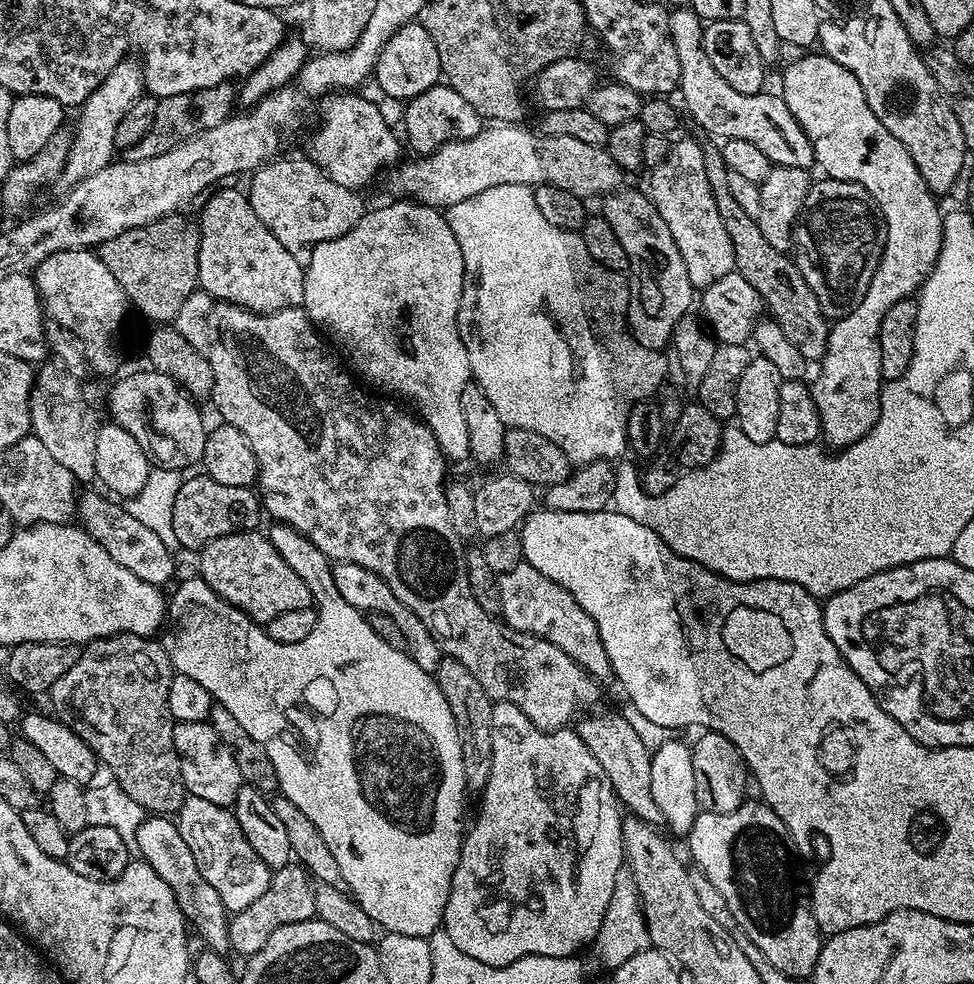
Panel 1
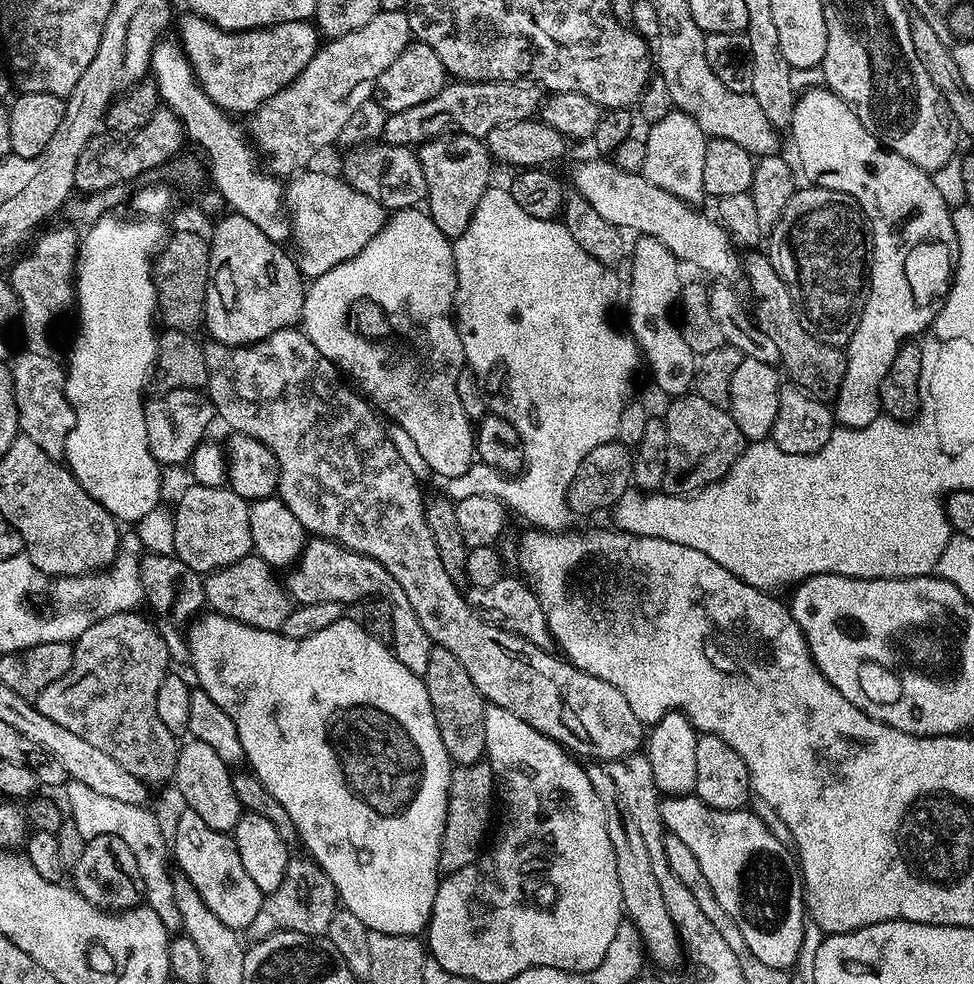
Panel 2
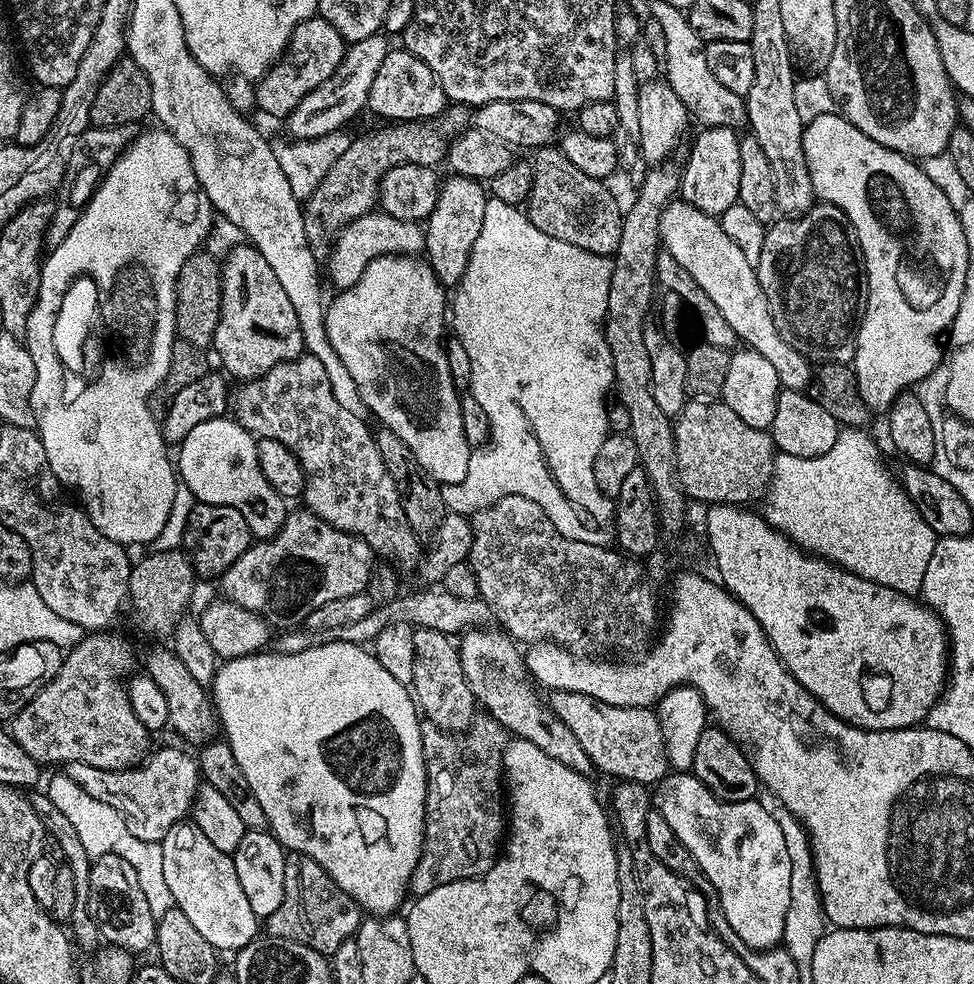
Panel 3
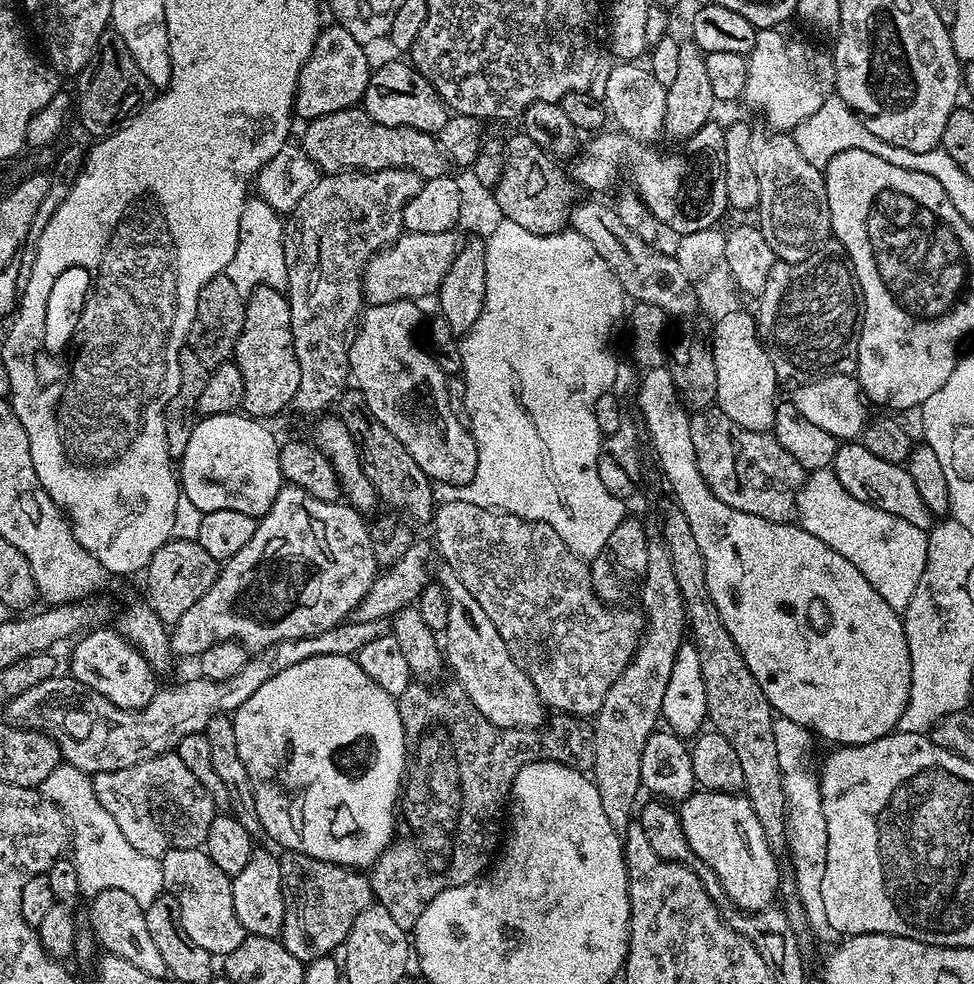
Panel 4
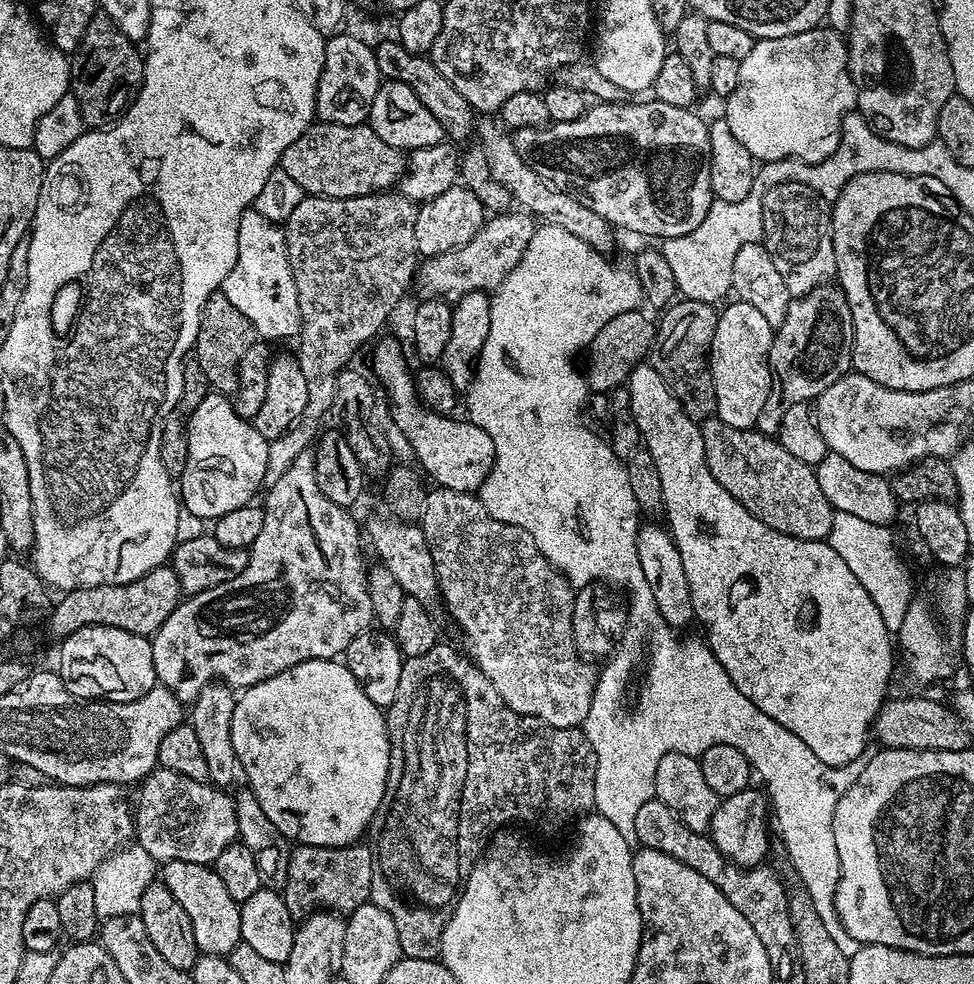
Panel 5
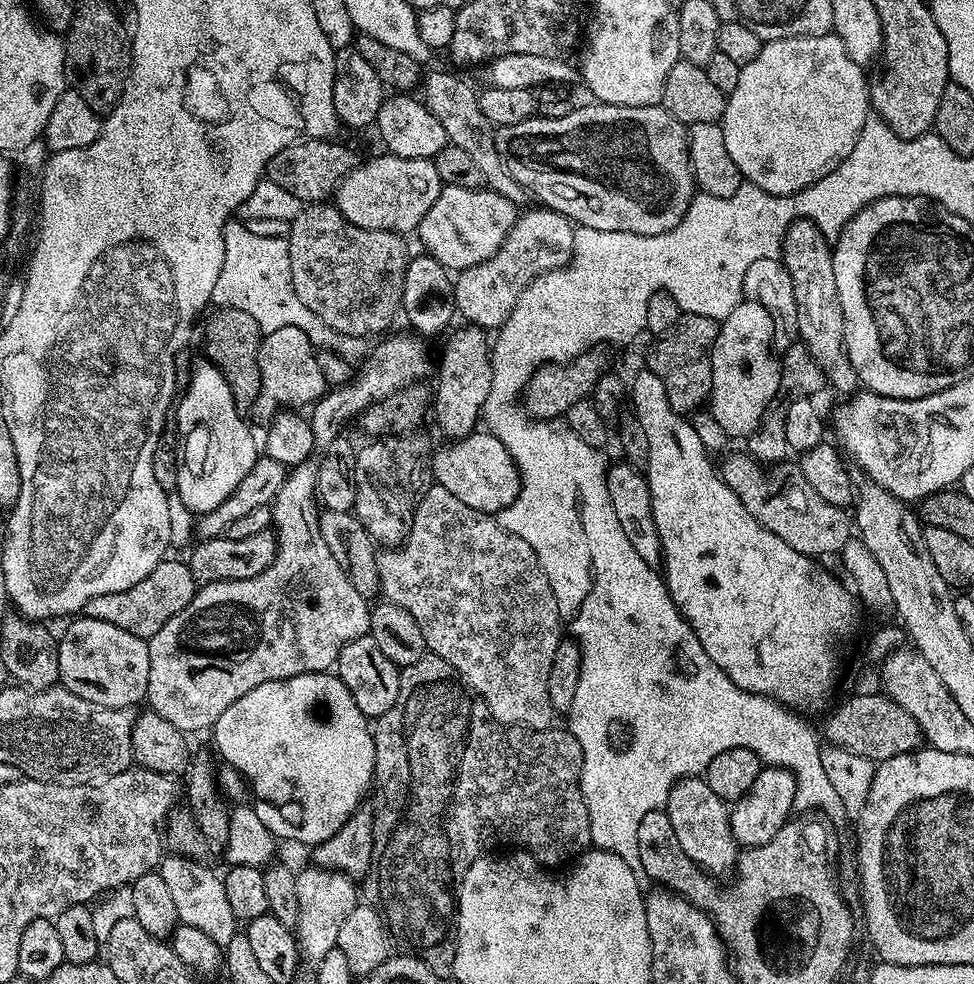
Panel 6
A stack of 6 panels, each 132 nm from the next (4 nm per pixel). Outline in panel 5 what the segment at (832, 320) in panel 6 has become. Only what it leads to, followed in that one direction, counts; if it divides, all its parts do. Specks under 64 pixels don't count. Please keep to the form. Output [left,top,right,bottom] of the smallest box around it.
[762,180,838,298]

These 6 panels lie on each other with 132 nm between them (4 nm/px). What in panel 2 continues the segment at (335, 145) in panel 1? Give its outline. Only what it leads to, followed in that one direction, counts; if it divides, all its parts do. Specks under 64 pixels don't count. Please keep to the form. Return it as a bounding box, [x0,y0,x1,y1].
[343,142,427,210]

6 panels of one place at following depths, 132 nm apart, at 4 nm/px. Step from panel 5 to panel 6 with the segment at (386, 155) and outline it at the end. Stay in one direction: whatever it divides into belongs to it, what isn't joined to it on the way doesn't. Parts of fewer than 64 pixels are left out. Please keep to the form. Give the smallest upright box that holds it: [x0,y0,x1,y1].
[267,139,358,202]

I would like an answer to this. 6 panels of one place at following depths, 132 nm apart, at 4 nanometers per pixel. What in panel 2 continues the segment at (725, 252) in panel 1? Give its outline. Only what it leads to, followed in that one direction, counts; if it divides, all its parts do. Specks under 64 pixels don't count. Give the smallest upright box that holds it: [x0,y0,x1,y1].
[642,110,709,205]

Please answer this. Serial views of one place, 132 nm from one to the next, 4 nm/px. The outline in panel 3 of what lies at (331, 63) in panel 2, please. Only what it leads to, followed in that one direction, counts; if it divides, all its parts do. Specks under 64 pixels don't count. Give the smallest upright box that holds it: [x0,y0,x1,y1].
[287,34,390,140]

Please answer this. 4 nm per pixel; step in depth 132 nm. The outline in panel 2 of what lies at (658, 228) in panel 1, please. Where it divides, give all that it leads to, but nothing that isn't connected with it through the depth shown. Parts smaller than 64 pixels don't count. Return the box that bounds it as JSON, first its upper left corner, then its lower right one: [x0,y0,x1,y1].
[626,235,698,398]

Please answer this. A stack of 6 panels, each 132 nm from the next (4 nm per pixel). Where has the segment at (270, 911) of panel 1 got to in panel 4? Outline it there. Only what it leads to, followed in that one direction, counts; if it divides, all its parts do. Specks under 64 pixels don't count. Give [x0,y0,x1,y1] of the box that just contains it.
[278,850,374,962]

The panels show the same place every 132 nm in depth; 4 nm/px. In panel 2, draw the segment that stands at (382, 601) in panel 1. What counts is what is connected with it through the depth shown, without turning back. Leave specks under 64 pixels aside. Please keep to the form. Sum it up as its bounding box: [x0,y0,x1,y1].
[286,538,434,677]

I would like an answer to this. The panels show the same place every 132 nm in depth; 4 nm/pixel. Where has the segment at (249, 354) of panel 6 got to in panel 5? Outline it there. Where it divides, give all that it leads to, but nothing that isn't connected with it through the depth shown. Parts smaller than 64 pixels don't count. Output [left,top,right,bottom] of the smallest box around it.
[194,290,258,394]

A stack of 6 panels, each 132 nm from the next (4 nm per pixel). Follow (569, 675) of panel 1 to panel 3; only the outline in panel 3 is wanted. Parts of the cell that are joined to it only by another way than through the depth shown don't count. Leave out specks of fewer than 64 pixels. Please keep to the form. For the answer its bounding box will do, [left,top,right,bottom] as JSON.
[230,355,670,786]

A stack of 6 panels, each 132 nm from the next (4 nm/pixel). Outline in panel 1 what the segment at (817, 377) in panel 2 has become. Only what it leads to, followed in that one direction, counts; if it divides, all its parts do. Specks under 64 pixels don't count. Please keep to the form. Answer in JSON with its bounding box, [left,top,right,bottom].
[700,138,830,362]

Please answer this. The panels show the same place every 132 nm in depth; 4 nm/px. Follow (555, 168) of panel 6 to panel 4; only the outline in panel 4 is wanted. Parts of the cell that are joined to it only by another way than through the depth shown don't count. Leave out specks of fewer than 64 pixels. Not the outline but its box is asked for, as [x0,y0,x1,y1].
[570,122,729,237]

